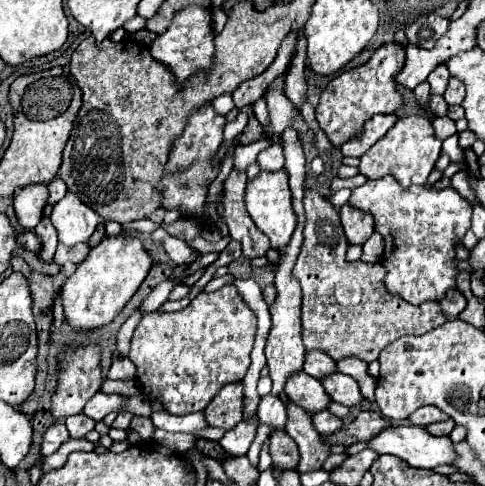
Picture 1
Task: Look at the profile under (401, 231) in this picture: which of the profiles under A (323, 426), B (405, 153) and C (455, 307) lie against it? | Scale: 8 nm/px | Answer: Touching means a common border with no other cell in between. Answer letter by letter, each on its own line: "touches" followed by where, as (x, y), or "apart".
A: apart
B: touches (397, 181)
C: touches (446, 293)

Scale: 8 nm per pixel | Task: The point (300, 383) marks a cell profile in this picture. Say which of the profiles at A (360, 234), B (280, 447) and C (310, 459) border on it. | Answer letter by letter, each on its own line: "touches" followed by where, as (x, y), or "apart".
A: apart
B: apart
C: touches (300, 406)

